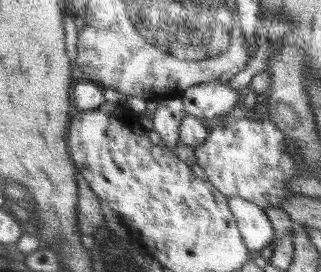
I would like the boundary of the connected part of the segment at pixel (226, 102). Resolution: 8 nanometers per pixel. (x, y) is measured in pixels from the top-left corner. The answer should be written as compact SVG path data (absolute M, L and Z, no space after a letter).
M221 83L192 86L181 94L180 100L185 112L198 118L219 117L226 112L235 116L241 106L238 90Z

